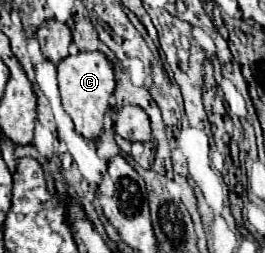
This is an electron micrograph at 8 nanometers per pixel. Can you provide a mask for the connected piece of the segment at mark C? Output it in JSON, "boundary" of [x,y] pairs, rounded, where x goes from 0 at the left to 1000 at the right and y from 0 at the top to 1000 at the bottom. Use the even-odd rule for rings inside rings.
{"boundary":[[[306,202],[260,217],[223,257],[223,360],[238,391],[238,431],[275,470],[283,510],[328,542],[358,549],[389,518],[389,462],[411,439],[411,383],[434,360],[434,281],[426,249],[381,202]]]}

